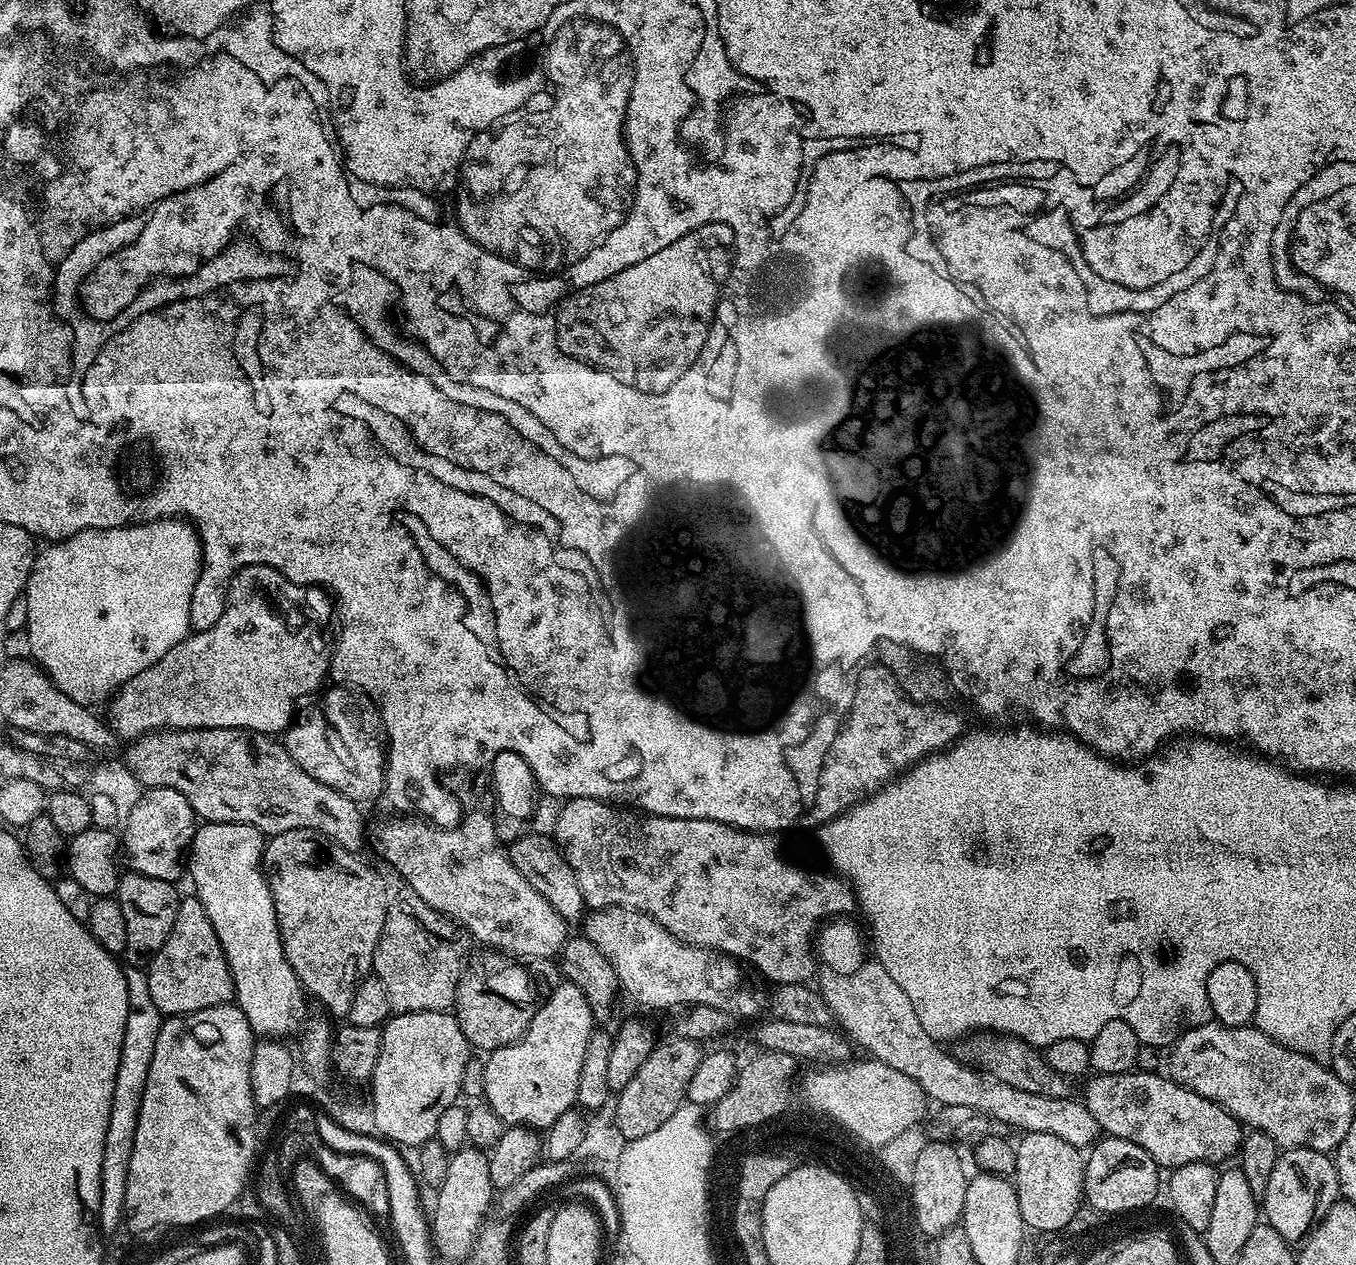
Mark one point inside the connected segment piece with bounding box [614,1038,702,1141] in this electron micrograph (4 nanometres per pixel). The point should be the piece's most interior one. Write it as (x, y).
(660, 1086)

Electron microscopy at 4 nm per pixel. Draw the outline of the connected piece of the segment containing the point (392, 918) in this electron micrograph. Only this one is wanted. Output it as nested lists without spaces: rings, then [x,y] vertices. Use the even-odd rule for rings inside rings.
[[[411,894],[405,897],[388,907],[371,971],[386,986],[388,1007],[393,1013],[448,1012],[456,1003],[456,991],[473,955],[474,941],[426,902]]]

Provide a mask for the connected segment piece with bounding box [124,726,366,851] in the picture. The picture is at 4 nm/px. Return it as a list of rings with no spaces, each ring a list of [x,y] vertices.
[[[184,726],[179,730],[154,732],[127,745],[124,760],[130,775],[145,789],[169,788],[178,790],[186,802],[196,811],[201,821],[210,824],[252,824],[265,837],[283,836],[285,832],[312,830],[332,836],[354,850],[360,844],[360,833],[366,823],[360,816],[352,816],[354,802],[338,790],[334,790],[310,778],[273,737],[243,732],[223,726]]]

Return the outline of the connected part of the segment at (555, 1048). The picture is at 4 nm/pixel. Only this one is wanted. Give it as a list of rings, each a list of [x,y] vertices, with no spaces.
[[[567,982],[560,983],[554,990],[554,994],[550,994],[543,1001],[544,1005],[537,1007],[532,1013],[532,1021],[530,1026],[525,1030],[523,1036],[516,1041],[515,1044],[509,1044],[507,1048],[500,1048],[496,1052],[491,1053],[483,1061],[484,1067],[484,1094],[483,1099],[489,1108],[494,1110],[494,1114],[498,1114],[498,1118],[504,1121],[505,1125],[515,1126],[517,1128],[529,1128],[531,1130],[546,1130],[554,1122],[558,1122],[558,1118],[562,1118],[562,1114],[573,1111],[576,1104],[576,1095],[578,1094],[578,1073],[582,1070],[582,1058],[586,1058],[586,1042],[590,1042],[594,1031],[594,1015],[590,1003],[586,1000],[586,995],[582,994],[582,990],[578,986],[574,986]]]

